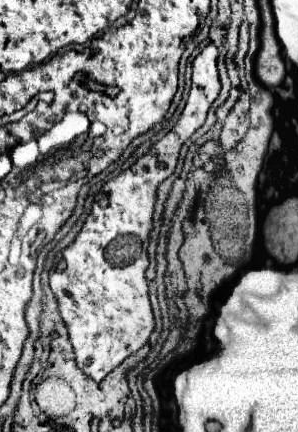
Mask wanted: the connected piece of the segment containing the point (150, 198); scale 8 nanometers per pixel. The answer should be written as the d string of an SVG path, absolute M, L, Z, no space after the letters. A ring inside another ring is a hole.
M207 45L193 59L193 85L179 121L129 169L103 185L101 195L107 195L107 205L93 205L77 239L61 251L67 269L49 275L59 315L75 349L77 367L97 383L103 381L125 357L141 349L153 331L155 321L147 295L145 269L157 185L175 171L181 145L205 123L205 115L221 89L217 55L217 47ZM107 247L113 263L105 259Z

